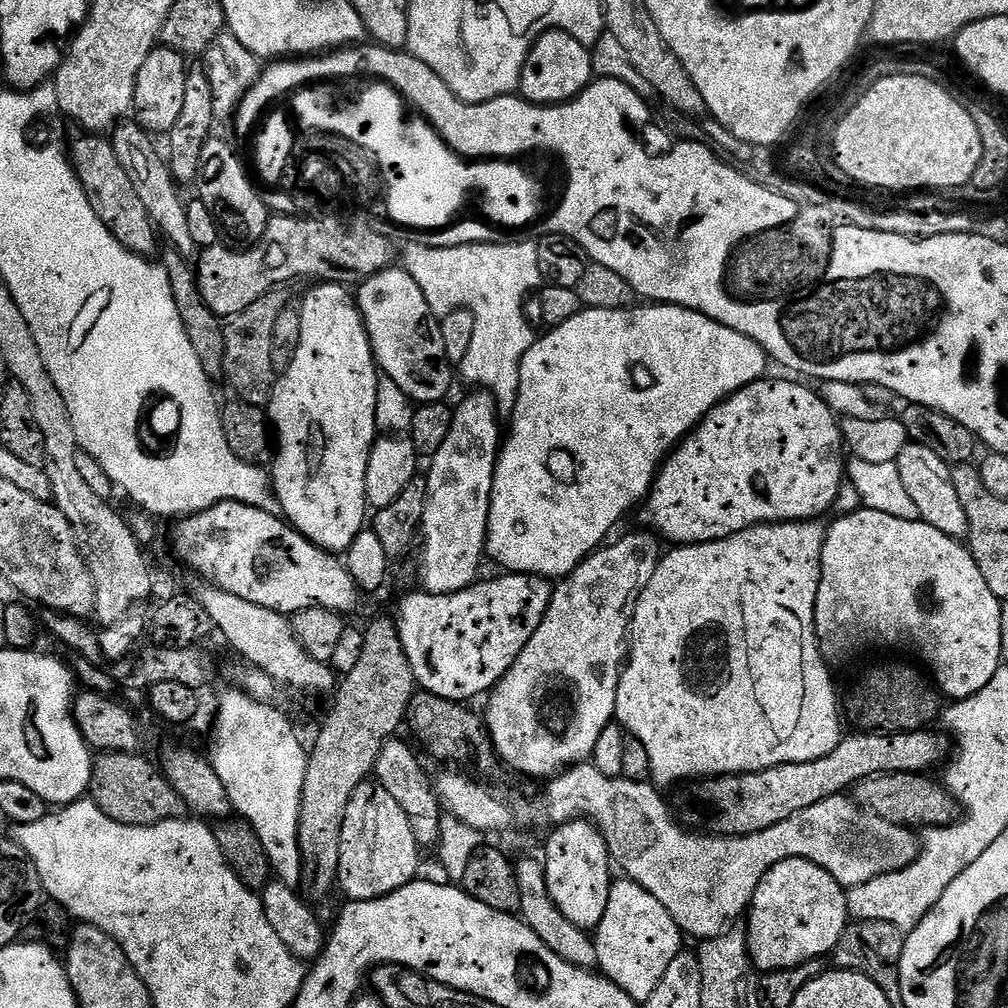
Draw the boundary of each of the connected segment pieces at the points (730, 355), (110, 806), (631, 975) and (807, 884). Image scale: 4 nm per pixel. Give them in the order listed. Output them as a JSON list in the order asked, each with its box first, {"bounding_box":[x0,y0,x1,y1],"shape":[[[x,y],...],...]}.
[{"bounding_box":[486,303,770,578],"shape":[[[657,303],[657,304],[656,304],[656,305],[655,305],[655,306],[644,306],[644,307],[648,307],[648,308],[639,308],[639,306],[633,306],[633,307],[630,307],[630,308],[619,308],[619,309],[618,309],[618,310],[602,310],[602,309],[601,309],[601,308],[584,308],[584,309],[583,309],[583,310],[581,310],[581,312],[579,312],[579,313],[578,313],[578,314],[574,314],[574,318],[570,318],[570,322],[562,322],[562,326],[558,326],[558,327],[557,327],[557,328],[550,328],[550,329],[547,329],[547,331],[545,331],[545,332],[544,332],[544,333],[543,333],[543,334],[544,334],[544,335],[545,335],[545,336],[544,336],[544,337],[542,337],[542,338],[541,338],[541,340],[540,340],[540,337],[539,337],[539,338],[536,338],[536,339],[533,339],[533,342],[532,342],[532,345],[531,345],[531,346],[530,346],[530,350],[526,350],[526,354],[525,354],[525,355],[524,355],[524,357],[523,357],[523,358],[522,358],[522,366],[521,366],[521,367],[520,367],[520,385],[519,385],[519,386],[518,386],[518,394],[517,394],[517,395],[516,395],[516,405],[515,405],[515,406],[514,406],[514,410],[513,410],[513,411],[512,411],[512,412],[511,412],[511,413],[510,413],[510,420],[512,420],[512,429],[510,429],[510,430],[509,430],[509,432],[508,432],[508,429],[507,429],[507,432],[506,432],[506,439],[505,439],[505,440],[504,440],[504,441],[503,441],[503,443],[501,443],[501,445],[500,445],[500,451],[499,451],[499,453],[498,453],[498,455],[497,455],[497,457],[496,457],[496,469],[495,469],[495,470],[494,470],[494,478],[493,478],[493,479],[492,479],[492,501],[491,501],[491,502],[490,502],[490,514],[489,514],[489,515],[488,515],[488,543],[487,543],[487,545],[486,545],[486,552],[487,552],[487,555],[488,555],[488,556],[489,556],[489,557],[491,557],[491,556],[493,556],[493,558],[494,558],[494,559],[496,559],[496,560],[497,560],[497,562],[498,562],[498,563],[500,563],[500,564],[501,564],[501,566],[502,566],[502,567],[504,567],[504,568],[501,568],[501,569],[504,569],[504,570],[507,570],[507,571],[508,571],[508,572],[509,572],[509,573],[512,573],[512,574],[523,574],[523,575],[526,575],[526,576],[542,576],[542,577],[545,577],[545,578],[553,578],[553,577],[552,577],[552,576],[556,576],[556,577],[555,577],[555,578],[563,578],[563,577],[566,577],[566,576],[571,576],[571,574],[572,574],[572,571],[574,571],[574,570],[575,570],[575,568],[577,568],[577,566],[578,566],[578,565],[580,565],[580,563],[581,563],[581,562],[583,562],[583,561],[584,561],[584,559],[586,559],[586,558],[587,558],[587,557],[588,557],[588,556],[591,556],[591,555],[592,555],[592,553],[593,553],[593,552],[595,552],[595,551],[597,551],[597,549],[599,549],[599,548],[600,548],[600,547],[601,547],[601,545],[603,545],[603,544],[604,544],[604,543],[605,543],[605,541],[607,541],[607,540],[608,540],[608,539],[609,539],[609,536],[608,536],[608,531],[610,531],[610,530],[611,530],[611,528],[612,528],[612,527],[614,527],[614,526],[615,526],[615,524],[616,524],[616,523],[618,523],[618,522],[619,522],[619,520],[620,520],[620,519],[622,519],[622,518],[623,518],[623,516],[624,516],[624,515],[626,515],[626,514],[627,514],[627,512],[628,512],[628,511],[630,511],[630,510],[631,510],[631,508],[632,508],[632,507],[634,507],[634,506],[635,506],[635,504],[636,504],[636,503],[637,503],[637,504],[636,504],[636,507],[637,507],[637,505],[639,505],[639,504],[640,504],[640,503],[641,503],[641,501],[643,501],[643,500],[644,500],[644,499],[645,499],[645,497],[647,497],[647,495],[648,495],[648,493],[649,493],[649,492],[651,492],[651,490],[652,490],[652,484],[653,484],[653,483],[654,483],[654,481],[655,481],[655,480],[656,480],[656,474],[657,474],[657,472],[659,472],[659,471],[660,471],[660,466],[661,466],[661,463],[662,463],[662,462],[663,462],[663,461],[665,461],[665,460],[667,460],[667,459],[668,459],[668,457],[669,457],[669,455],[670,455],[670,453],[671,453],[671,451],[672,451],[672,449],[673,449],[673,448],[675,448],[675,447],[676,447],[676,445],[677,445],[677,444],[679,444],[679,443],[680,443],[680,441],[681,441],[681,440],[683,440],[683,439],[684,439],[684,437],[685,437],[685,436],[687,436],[687,435],[688,435],[688,433],[689,433],[689,432],[691,432],[691,431],[692,431],[692,429],[693,429],[693,428],[696,428],[696,427],[697,427],[697,426],[698,426],[698,425],[700,425],[700,423],[701,423],[701,422],[702,422],[702,421],[704,421],[704,417],[706,417],[706,416],[708,416],[708,415],[709,415],[709,414],[710,414],[710,410],[714,410],[714,409],[715,409],[715,408],[717,408],[717,407],[718,407],[718,406],[719,406],[719,405],[720,405],[720,404],[721,404],[721,402],[722,402],[722,401],[724,401],[724,400],[726,400],[726,399],[728,399],[728,397],[730,397],[730,396],[732,396],[732,395],[734,395],[734,393],[736,393],[736,392],[737,392],[737,391],[738,391],[738,390],[742,390],[742,389],[743,389],[743,388],[745,388],[745,387],[746,387],[746,385],[747,385],[747,384],[752,384],[752,383],[754,383],[754,382],[755,382],[755,381],[756,381],[756,380],[759,380],[759,379],[761,379],[761,377],[763,377],[763,376],[764,376],[764,375],[765,375],[765,373],[767,373],[767,372],[764,372],[764,371],[766,371],[766,370],[767,370],[767,368],[768,368],[768,364],[769,364],[769,365],[770,365],[770,357],[768,357],[768,355],[766,355],[766,354],[765,354],[765,352],[764,352],[764,351],[763,351],[763,350],[762,350],[762,346],[758,346],[758,342],[754,342],[754,341],[753,341],[753,340],[751,340],[751,339],[750,339],[750,338],[746,338],[746,334],[738,334],[738,330],[730,330],[730,326],[722,326],[722,325],[721,325],[721,324],[719,324],[719,323],[718,323],[718,322],[714,322],[714,321],[713,321],[713,320],[711,320],[711,319],[710,319],[710,318],[706,318],[706,314],[702,314],[702,313],[701,313],[701,312],[695,312],[695,311],[694,311],[694,310],[690,310],[690,309],[689,309],[689,308],[679,308],[679,307],[678,307],[678,306],[677,306],[677,305],[676,305],[676,304],[662,304],[662,303]]]},{"bounding_box":[90,752,185,826],"shape":[[[106,752],[95,757],[92,766],[90,799],[114,822],[130,826],[150,826],[163,820],[179,820],[185,815],[182,798],[165,780],[155,763],[131,752]]]},{"bounding_box":[594,878,682,1006],"shape":[[[620,878],[610,890],[610,902],[606,902],[606,914],[594,929],[598,968],[603,975],[614,981],[622,991],[643,1006],[658,990],[662,974],[666,974],[670,962],[682,951],[682,933],[674,922],[670,910],[654,898],[640,884],[627,878]]]},{"bounding_box":[747,858,850,973],"shape":[[[806,858],[778,862],[762,878],[747,913],[748,955],[761,973],[827,957],[850,923],[846,889]]]}]

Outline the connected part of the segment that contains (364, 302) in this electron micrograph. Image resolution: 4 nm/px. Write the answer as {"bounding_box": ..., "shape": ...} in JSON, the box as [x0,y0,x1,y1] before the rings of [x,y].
{"bounding_box":[355,266,454,405],"shape":[[[393,266],[363,281],[355,293],[355,298],[360,305],[360,313],[372,343],[372,352],[376,356],[379,371],[392,379],[398,390],[404,392],[408,399],[417,405],[441,403],[445,399],[444,395],[452,388],[454,366],[446,358],[440,321],[430,310],[430,302],[426,302],[426,294],[422,294],[418,282],[414,282],[414,278],[410,278],[410,274],[405,272],[403,267]]]}

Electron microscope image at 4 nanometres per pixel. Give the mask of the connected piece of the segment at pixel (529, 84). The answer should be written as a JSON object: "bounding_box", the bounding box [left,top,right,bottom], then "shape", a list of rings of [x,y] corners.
{"bounding_box":[519,28,592,104],"shape":[[[560,28],[543,32],[534,42],[520,75],[519,95],[529,104],[566,104],[592,83],[592,54]]]}

